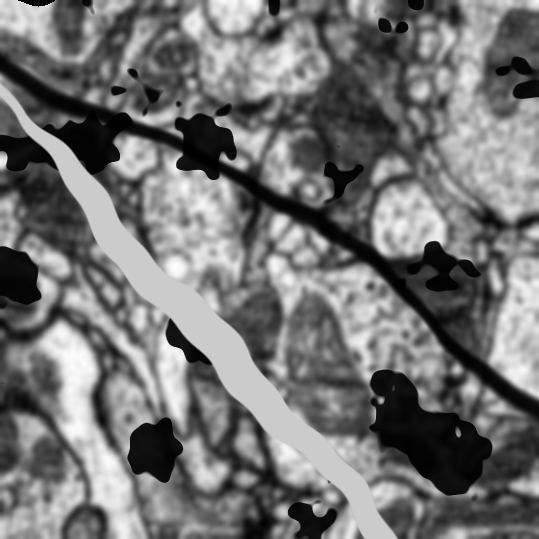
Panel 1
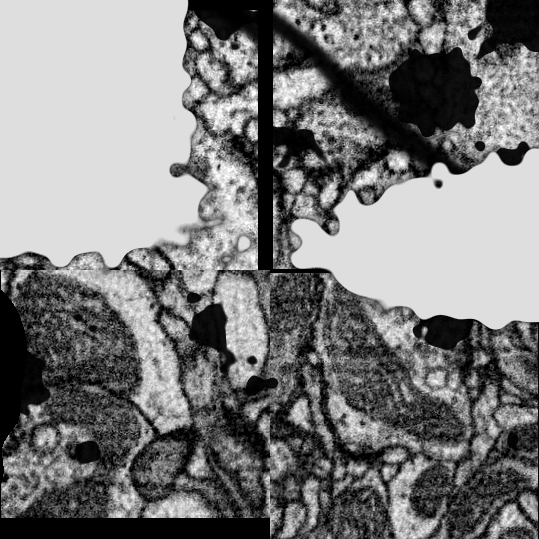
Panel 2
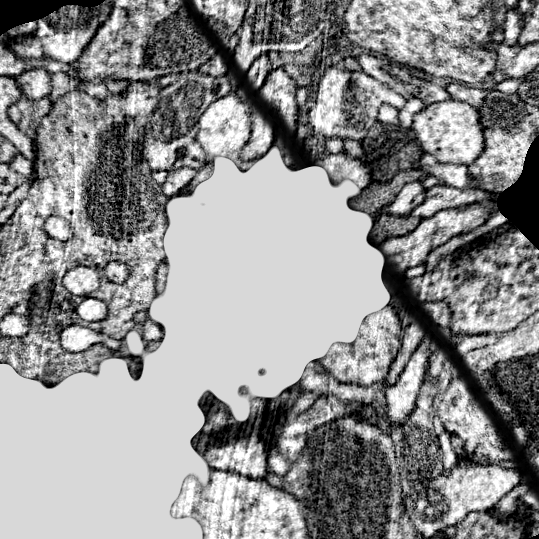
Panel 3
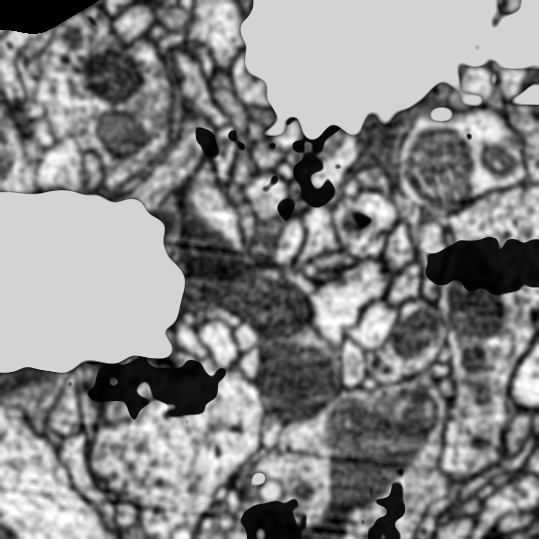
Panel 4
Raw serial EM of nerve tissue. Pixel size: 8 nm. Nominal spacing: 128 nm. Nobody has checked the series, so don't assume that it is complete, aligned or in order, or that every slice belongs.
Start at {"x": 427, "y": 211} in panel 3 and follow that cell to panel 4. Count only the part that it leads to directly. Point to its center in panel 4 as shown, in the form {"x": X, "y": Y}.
{"x": 197, "y": 99}

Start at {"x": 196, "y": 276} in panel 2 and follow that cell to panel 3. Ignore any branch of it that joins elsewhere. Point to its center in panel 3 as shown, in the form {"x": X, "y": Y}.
{"x": 224, "y": 128}

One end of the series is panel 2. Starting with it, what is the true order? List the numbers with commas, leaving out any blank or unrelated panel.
2, 1, 4, 3

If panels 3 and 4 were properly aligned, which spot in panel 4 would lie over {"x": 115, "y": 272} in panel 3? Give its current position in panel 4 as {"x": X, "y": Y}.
{"x": 296, "y": 486}

